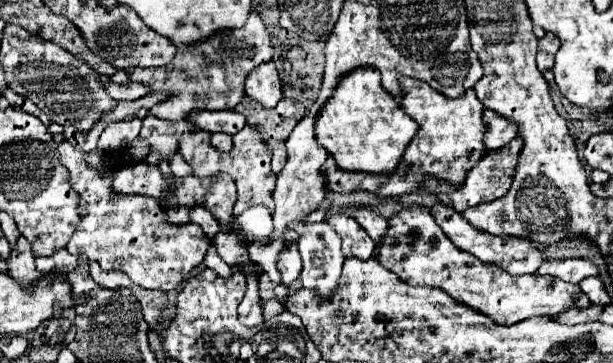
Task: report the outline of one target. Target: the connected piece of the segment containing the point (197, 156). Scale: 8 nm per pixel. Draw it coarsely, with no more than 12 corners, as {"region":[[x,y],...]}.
{"region":[[253,126],[233,136],[231,152],[211,134],[179,136],[179,152],[205,178],[227,172],[237,210],[261,202],[273,212],[271,148]]}

